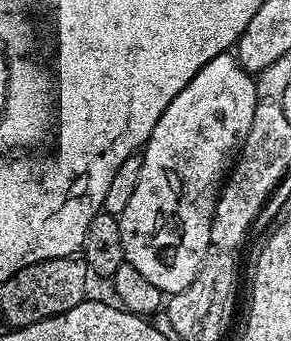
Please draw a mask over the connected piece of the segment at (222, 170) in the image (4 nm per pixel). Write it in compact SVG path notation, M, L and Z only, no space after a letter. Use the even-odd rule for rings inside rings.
M234 54L218 55L196 73L193 81L189 81L189 85L185 85L177 97L173 97L169 109L161 113L161 121L157 121L147 146L142 148L143 164L137 190L129 205L125 205L125 209L117 216L121 245L126 263L133 265L133 269L157 285L164 296L170 297L185 290L193 277L197 277L201 265L212 250L210 225L219 192L249 133L249 125L253 125L255 104L257 89L252 72L242 67Z

